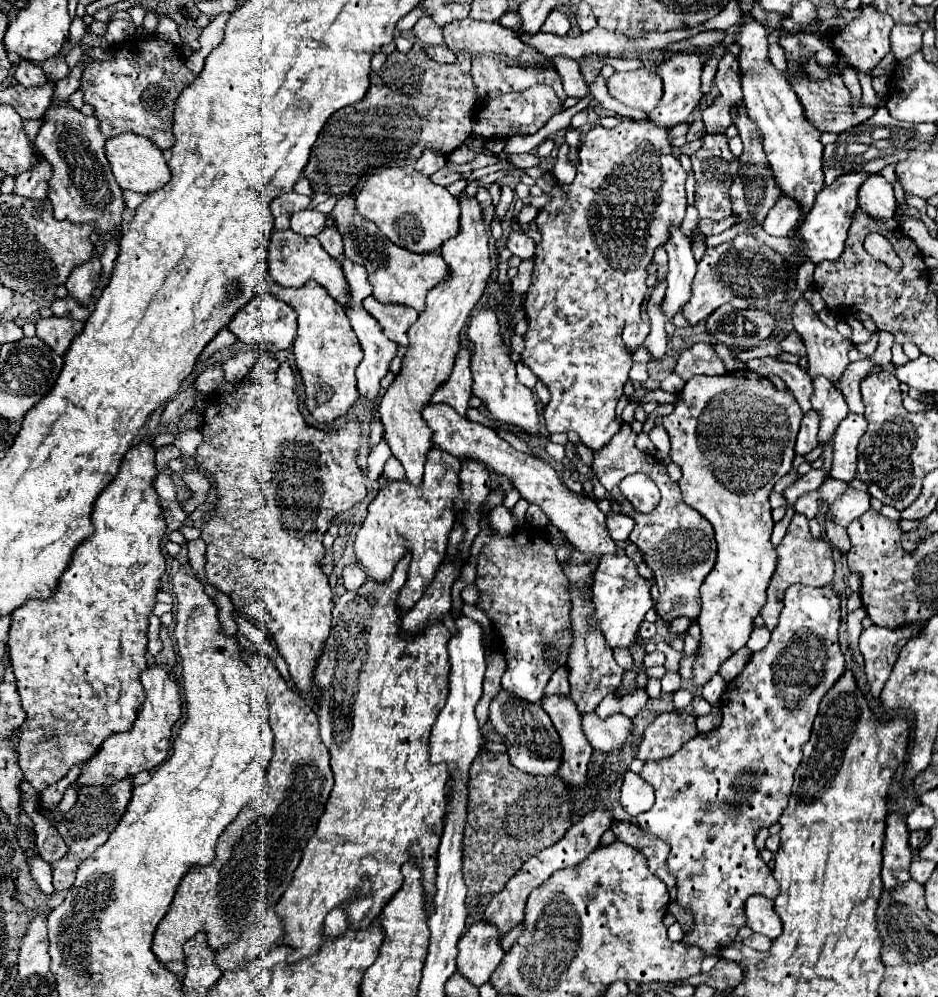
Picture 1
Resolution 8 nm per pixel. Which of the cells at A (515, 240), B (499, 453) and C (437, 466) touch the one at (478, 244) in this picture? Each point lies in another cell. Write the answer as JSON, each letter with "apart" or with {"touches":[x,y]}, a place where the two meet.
{"A":"apart","B":{"touches":[426,423]},"C":{"touches":[423,471]}}

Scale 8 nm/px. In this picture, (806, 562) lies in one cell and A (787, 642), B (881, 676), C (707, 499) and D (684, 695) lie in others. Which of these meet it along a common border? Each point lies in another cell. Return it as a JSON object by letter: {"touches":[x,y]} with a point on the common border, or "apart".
{"A":{"touches":[790,587]},"B":"apart","C":{"touches":[770,578]},"D":"apart"}

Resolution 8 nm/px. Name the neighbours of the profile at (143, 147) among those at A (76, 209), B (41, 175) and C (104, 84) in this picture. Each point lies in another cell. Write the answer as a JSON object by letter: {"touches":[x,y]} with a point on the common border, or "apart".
{"A":{"touches":[111,168]},"B":"apart","C":{"touches":[138,134]}}

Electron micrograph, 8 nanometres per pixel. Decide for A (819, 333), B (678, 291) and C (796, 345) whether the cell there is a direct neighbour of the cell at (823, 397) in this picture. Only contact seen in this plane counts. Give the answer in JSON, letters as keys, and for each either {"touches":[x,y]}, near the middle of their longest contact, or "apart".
{"A":{"touches":[825,376]},"B":"apart","C":"apart"}

